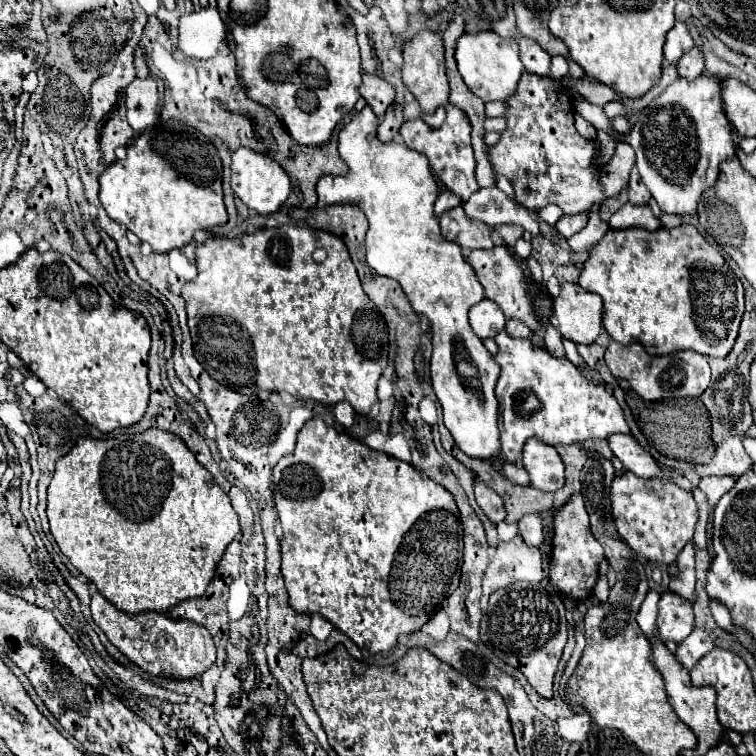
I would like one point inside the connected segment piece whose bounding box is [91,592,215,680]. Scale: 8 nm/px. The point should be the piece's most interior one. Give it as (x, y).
(180, 649)

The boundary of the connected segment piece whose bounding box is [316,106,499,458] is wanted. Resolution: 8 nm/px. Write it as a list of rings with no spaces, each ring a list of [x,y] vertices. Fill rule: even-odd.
[[[369,106],[353,116],[353,120],[341,128],[339,132],[339,156],[349,166],[349,174],[345,176],[323,176],[317,183],[319,206],[327,206],[327,202],[357,202],[369,220],[367,230],[367,264],[381,276],[393,278],[403,288],[405,296],[411,302],[411,308],[417,316],[425,316],[429,320],[429,334],[433,344],[431,356],[431,386],[441,402],[443,422],[455,444],[473,458],[493,458],[499,452],[499,428],[497,428],[497,398],[495,398],[495,382],[499,378],[499,364],[487,352],[483,342],[471,330],[467,312],[473,304],[483,300],[483,288],[471,268],[471,264],[463,258],[461,246],[445,240],[439,232],[439,220],[433,214],[433,204],[439,194],[439,186],[429,170],[429,160],[415,150],[405,148],[405,144],[395,142],[379,142],[377,140],[377,116]],[[457,340],[463,342],[463,348],[457,348]]]

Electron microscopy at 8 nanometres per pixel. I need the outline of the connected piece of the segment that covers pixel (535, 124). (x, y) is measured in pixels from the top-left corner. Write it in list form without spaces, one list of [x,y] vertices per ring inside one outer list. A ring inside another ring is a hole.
[[[525,72],[525,76],[521,76],[519,80],[517,92],[509,96],[505,104],[507,104],[507,114],[505,114],[507,128],[501,134],[501,140],[495,146],[491,146],[489,154],[495,172],[503,174],[513,184],[515,196],[525,208],[537,212],[547,204],[555,204],[565,214],[579,214],[579,212],[589,212],[595,202],[603,200],[599,176],[591,168],[595,160],[595,142],[585,140],[577,132],[573,124],[573,100],[569,90],[563,86],[563,82]]]

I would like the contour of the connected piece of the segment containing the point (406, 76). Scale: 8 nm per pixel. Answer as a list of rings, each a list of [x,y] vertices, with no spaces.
[[[423,30],[415,34],[411,40],[403,42],[403,82],[413,92],[417,102],[427,114],[433,114],[437,106],[447,104],[449,98],[449,82],[445,76],[445,48],[443,48],[443,38],[437,32]]]

